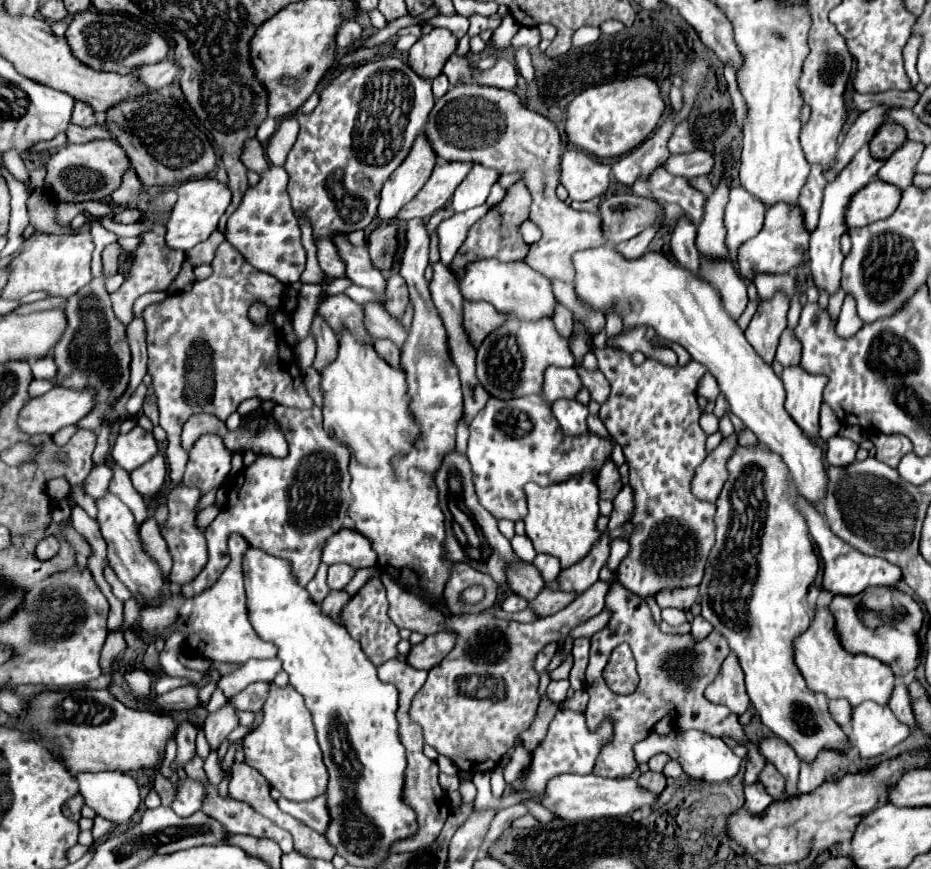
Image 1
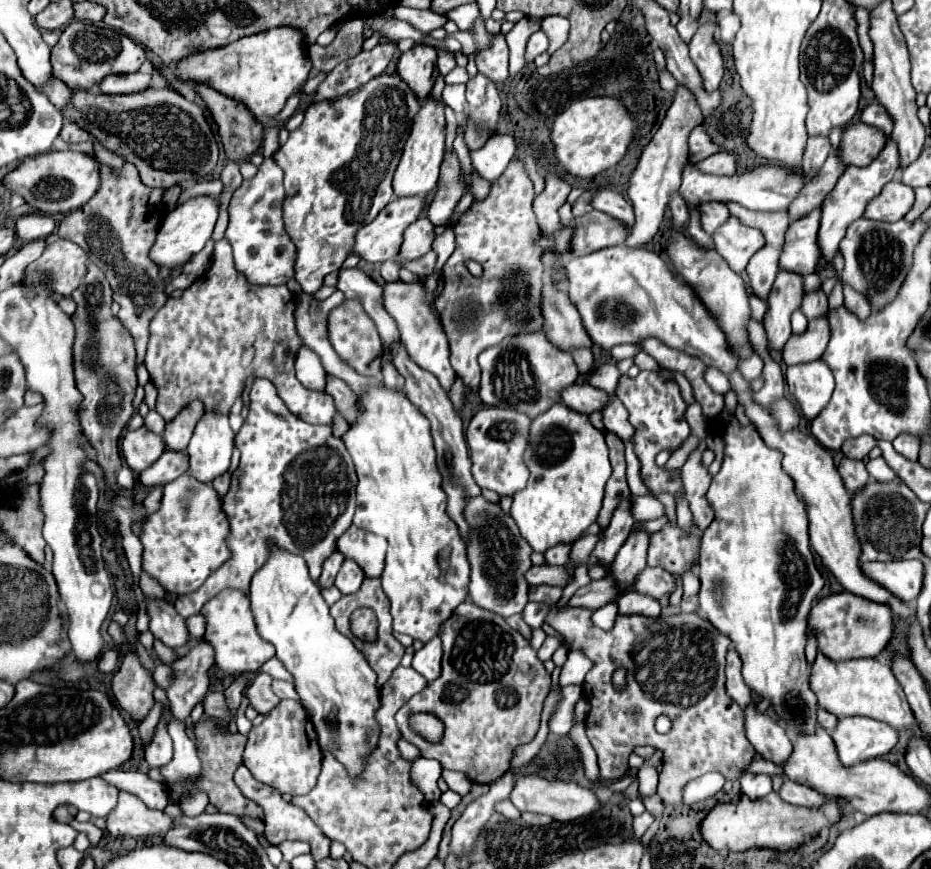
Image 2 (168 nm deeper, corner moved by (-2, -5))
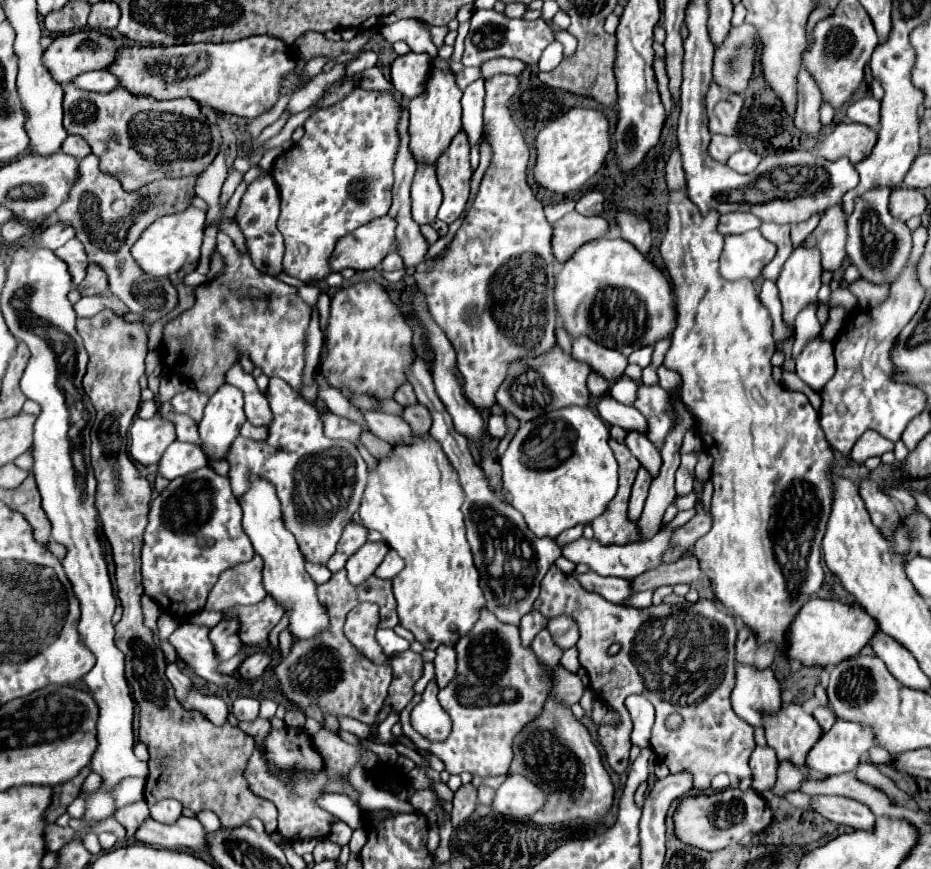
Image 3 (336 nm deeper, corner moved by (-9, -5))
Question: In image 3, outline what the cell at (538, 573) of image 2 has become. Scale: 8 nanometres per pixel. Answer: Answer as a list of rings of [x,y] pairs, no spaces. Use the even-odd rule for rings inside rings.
[[[570,573],[570,575],[576,577],[582,585],[586,585],[586,589],[600,593],[604,599],[608,599],[612,603],[626,603],[634,595],[630,579],[602,577],[602,575],[596,575],[596,573],[584,573],[584,575]]]

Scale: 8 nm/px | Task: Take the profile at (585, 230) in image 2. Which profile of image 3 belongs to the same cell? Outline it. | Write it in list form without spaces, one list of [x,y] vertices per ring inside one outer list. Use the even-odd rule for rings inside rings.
[[[572,211],[552,225],[552,253],[558,263],[564,263],[580,245],[584,245],[584,241],[604,237],[606,233],[608,223],[604,217],[584,217]]]

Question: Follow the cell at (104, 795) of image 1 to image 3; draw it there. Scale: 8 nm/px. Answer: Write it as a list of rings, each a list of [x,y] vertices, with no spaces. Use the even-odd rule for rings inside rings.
[[[180,817],[174,825],[160,825],[158,821],[146,819],[134,839],[162,849],[190,849],[194,853],[206,849],[206,831],[198,819],[190,817]]]

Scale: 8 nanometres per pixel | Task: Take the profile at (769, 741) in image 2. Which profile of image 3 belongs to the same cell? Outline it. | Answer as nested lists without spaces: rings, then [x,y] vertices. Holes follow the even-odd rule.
[[[736,661],[736,683],[732,689],[734,711],[754,727],[762,725],[762,711],[774,713],[780,705],[780,683],[774,671]]]

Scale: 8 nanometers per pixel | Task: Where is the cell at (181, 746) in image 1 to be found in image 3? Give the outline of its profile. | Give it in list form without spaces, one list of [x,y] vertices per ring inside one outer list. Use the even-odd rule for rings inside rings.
[[[224,617],[214,629],[210,629],[216,653],[220,653],[220,661],[232,659],[240,651],[242,643],[238,631],[240,631],[240,621],[236,621],[236,617]]]

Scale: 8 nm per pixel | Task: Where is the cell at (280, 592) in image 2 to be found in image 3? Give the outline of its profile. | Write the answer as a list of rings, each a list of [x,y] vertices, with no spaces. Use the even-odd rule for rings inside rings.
[[[248,473],[248,491],[238,499],[242,507],[242,529],[250,537],[254,551],[264,561],[264,589],[290,613],[290,631],[298,639],[314,637],[328,627],[326,609],[316,597],[316,583],[304,569],[304,555],[298,549],[294,535],[284,527],[280,499],[276,489],[264,477]]]

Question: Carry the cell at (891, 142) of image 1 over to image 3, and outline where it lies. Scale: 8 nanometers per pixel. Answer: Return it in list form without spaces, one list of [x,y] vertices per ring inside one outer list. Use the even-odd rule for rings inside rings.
[[[840,121],[816,143],[816,153],[828,161],[848,157],[852,163],[864,161],[876,143],[876,131],[852,121]]]

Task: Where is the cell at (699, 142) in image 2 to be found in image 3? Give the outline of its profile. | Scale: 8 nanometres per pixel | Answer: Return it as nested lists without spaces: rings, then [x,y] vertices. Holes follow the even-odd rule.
[[[712,135],[712,141],[710,141],[710,157],[714,161],[720,161],[720,163],[726,163],[728,157],[736,151],[742,149],[742,143],[736,139],[736,137],[724,137],[724,135]]]

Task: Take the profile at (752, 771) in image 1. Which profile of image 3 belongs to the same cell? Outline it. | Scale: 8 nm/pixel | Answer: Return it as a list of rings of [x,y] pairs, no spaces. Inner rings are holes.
[[[796,791],[796,793],[788,793],[788,797],[786,797],[790,804],[803,809],[810,809],[810,801],[811,796],[800,791]]]

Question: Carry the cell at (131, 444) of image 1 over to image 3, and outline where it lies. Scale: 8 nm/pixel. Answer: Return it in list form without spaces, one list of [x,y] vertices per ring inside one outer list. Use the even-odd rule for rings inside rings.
[[[136,417],[130,427],[130,455],[140,465],[158,463],[166,447],[176,439],[176,429],[170,421],[160,417],[140,419]]]

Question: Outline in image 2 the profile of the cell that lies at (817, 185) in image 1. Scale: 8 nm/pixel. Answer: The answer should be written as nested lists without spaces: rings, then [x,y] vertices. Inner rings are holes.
[[[809,137],[807,139],[807,151],[805,151],[805,161],[803,161],[805,177],[811,179],[819,173],[819,169],[825,163],[829,151],[831,151],[831,145],[823,137]]]

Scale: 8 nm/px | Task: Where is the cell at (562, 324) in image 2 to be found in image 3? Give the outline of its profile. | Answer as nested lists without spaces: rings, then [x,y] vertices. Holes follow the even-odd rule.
[[[588,337],[574,339],[572,357],[576,357],[576,361],[590,365],[590,369],[594,373],[602,375],[608,383],[620,379],[628,365],[628,359],[620,351],[604,349],[600,345],[596,345],[594,341],[588,341]]]

